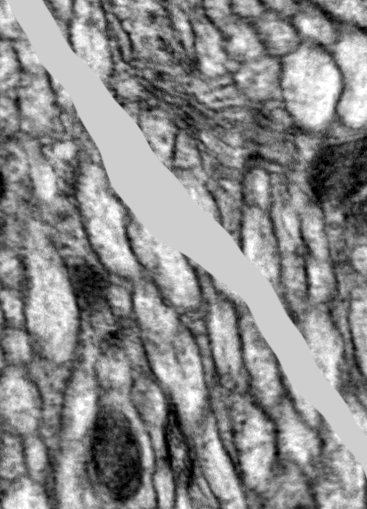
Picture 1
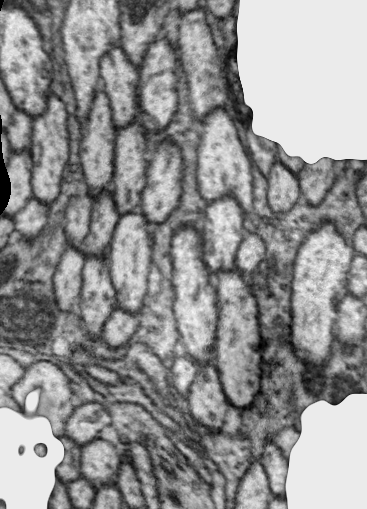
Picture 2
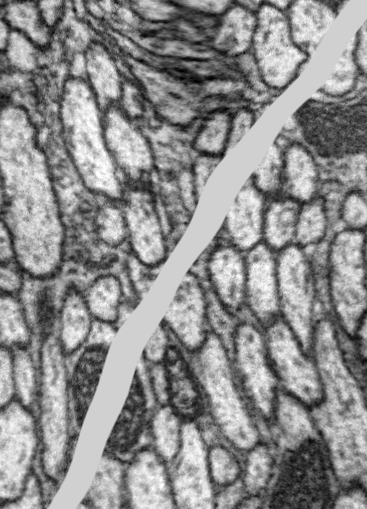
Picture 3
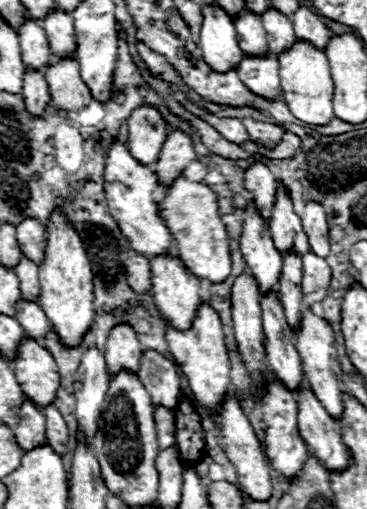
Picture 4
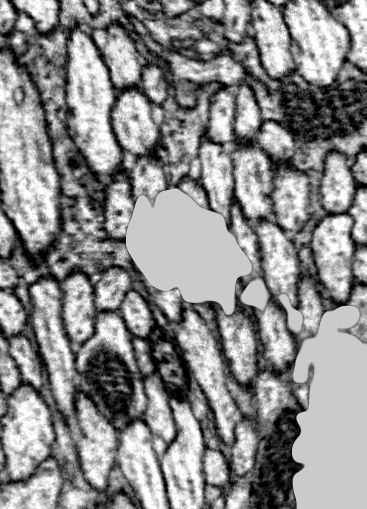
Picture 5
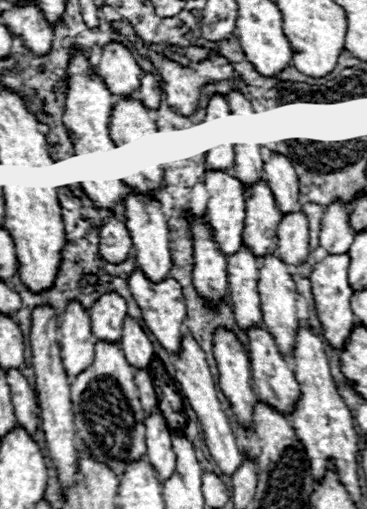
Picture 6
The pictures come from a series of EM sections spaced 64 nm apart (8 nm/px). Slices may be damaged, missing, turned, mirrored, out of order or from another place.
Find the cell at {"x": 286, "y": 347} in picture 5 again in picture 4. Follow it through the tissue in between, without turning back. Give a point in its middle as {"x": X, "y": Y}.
{"x": 318, "y": 428}

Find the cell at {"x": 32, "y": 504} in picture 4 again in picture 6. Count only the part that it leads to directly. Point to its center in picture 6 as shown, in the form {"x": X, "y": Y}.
{"x": 19, "y": 476}

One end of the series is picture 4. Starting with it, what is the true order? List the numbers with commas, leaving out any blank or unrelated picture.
4, 1, 2, 3, 6, 5

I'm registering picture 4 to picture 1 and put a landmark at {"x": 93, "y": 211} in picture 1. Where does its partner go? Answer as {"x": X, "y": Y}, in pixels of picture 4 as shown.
{"x": 116, "y": 175}

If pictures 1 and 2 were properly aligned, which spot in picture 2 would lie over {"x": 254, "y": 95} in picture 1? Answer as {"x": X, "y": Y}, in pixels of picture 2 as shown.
{"x": 97, "y": 399}

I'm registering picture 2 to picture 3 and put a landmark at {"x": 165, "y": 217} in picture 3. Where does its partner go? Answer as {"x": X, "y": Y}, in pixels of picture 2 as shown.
{"x": 189, "y": 255}

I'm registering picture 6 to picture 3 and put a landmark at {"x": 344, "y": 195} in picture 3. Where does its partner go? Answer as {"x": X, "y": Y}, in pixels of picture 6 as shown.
{"x": 323, "y": 226}

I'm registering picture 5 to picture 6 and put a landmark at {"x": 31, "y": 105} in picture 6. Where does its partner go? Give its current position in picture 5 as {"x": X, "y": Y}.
{"x": 36, "y": 102}

